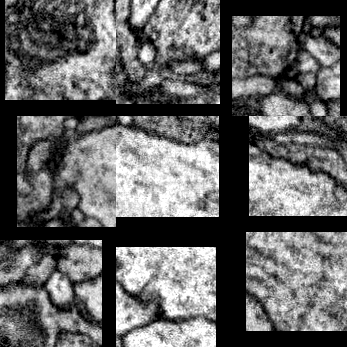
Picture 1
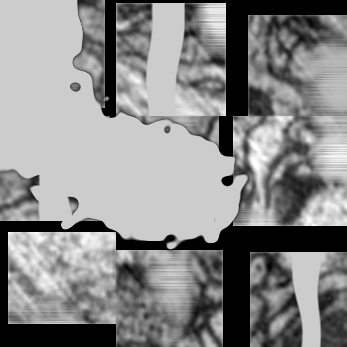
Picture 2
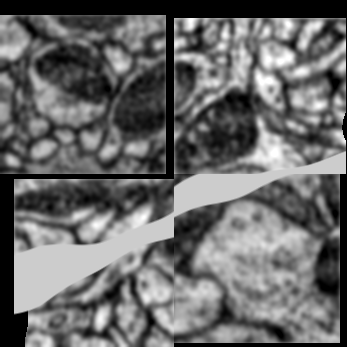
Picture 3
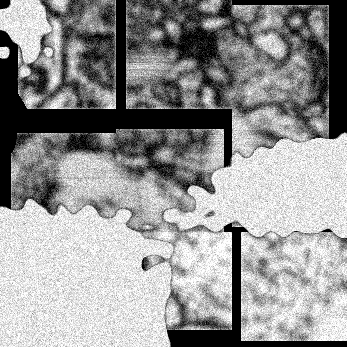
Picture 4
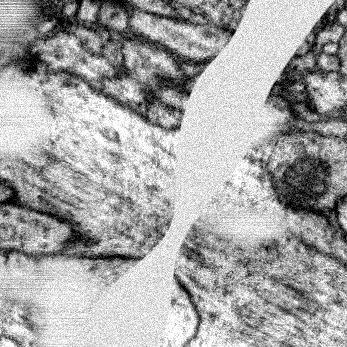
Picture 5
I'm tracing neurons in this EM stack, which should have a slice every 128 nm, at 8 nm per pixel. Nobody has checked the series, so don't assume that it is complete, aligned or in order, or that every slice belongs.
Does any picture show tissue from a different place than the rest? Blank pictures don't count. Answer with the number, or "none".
none

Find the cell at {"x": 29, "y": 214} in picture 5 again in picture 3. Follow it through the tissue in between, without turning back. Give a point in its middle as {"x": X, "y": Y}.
{"x": 183, "y": 301}

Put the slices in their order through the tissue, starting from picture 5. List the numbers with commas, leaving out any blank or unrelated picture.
5, 4, 1, 2, 3

